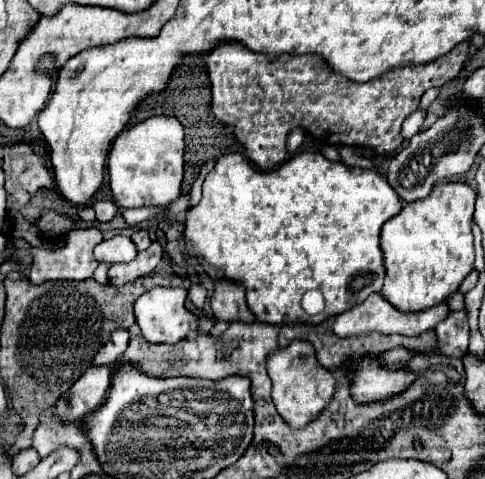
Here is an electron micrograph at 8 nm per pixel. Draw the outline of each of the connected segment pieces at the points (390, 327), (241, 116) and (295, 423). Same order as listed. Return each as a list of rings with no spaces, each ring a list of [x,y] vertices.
[[[371,294],[363,304],[339,314],[335,318],[335,324],[333,324],[333,332],[339,336],[339,338],[353,338],[353,336],[363,336],[367,332],[381,332],[381,334],[403,334],[403,336],[419,336],[423,334],[425,330],[431,330],[435,328],[441,320],[445,320],[449,316],[449,306],[447,306],[447,300],[437,304],[437,306],[431,306],[427,310],[421,310],[421,312],[399,312],[391,302],[385,300],[383,294]]]
[[[219,42],[215,48],[211,48],[205,54],[207,60],[207,72],[211,80],[211,94],[213,94],[213,104],[211,110],[217,120],[225,122],[227,126],[233,126],[233,134],[237,140],[247,148],[247,158],[255,162],[261,170],[271,170],[279,162],[287,158],[287,148],[285,148],[285,138],[289,130],[295,126],[303,128],[311,136],[315,136],[321,142],[329,144],[353,144],[353,146],[369,146],[375,148],[381,154],[393,154],[401,146],[401,124],[403,120],[413,114],[419,108],[421,96],[433,88],[433,86],[443,86],[451,78],[459,74],[463,64],[467,62],[469,56],[469,42],[457,44],[449,54],[443,58],[423,64],[423,66],[405,66],[405,68],[395,68],[379,78],[359,84],[353,80],[347,80],[345,76],[331,72],[323,58],[319,56],[291,56],[291,54],[281,54],[279,58],[269,58],[267,54],[253,52],[245,48],[241,42]]]
[[[293,340],[287,346],[275,348],[267,356],[269,378],[273,380],[273,402],[291,428],[303,428],[313,420],[331,400],[335,390],[333,374],[323,368],[315,356],[315,348],[307,340]]]

